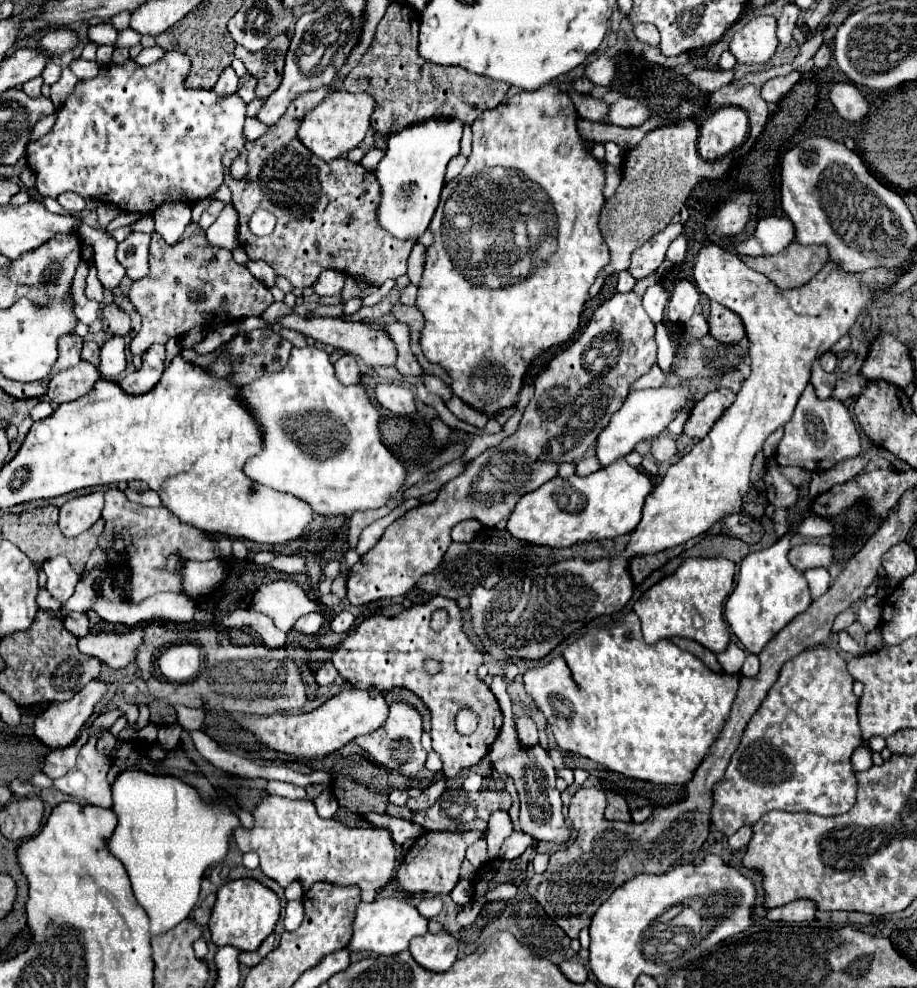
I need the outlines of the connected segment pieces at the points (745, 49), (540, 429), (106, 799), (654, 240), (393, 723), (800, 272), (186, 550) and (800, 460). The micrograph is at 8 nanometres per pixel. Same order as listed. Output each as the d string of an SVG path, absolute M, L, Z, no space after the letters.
M756 16L734 32L730 40L730 52L738 64L764 64L776 52L776 18Z
M616 292L594 312L584 334L572 346L556 354L556 358L548 364L548 368L536 378L534 382L536 394L532 402L524 408L520 426L514 432L514 436L502 440L502 444L482 452L476 460L472 460L460 476L450 480L440 490L434 502L420 504L408 510L396 522L392 522L382 534L382 538L378 540L378 544L352 566L348 576L348 594L346 594L350 604L364 606L376 598L378 600L394 598L412 590L414 584L420 580L420 576L432 572L442 562L442 556L446 554L450 544L450 530L458 522L476 518L484 526L496 526L500 520L506 520L512 514L516 502L526 492L532 492L540 488L544 482L552 480L558 474L560 464L580 460L586 454L586 450L594 446L594 440L598 438L600 430L606 428L606 422L610 422L614 410L618 410L618 406L622 406L622 402L626 400L632 382L638 380L642 374L646 374L654 362L656 362L654 322L644 312L642 298L634 292L624 292L624 294Z
M98 730L90 734L88 742L82 746L78 754L78 762L74 770L70 770L66 776L54 780L54 786L62 790L64 794L88 800L94 806L110 808L112 806L112 794L108 784L108 770L110 770L110 758L104 754L98 754L96 742L102 736L104 730Z
M668 224L666 230L658 232L656 236L652 236L648 242L644 242L642 246L638 246L634 252L632 252L632 262L628 266L628 272L636 278L636 280L642 280L646 278L648 274L656 272L656 268L662 264L664 256L666 256L666 250L670 246L670 242L674 238L678 238L682 234L682 224Z
M394 702L390 706L390 714L388 714L386 722L376 732L358 736L356 744L362 750L366 750L376 764L380 764L388 770L396 770L404 776L412 776L412 774L420 772L426 762L426 750L420 744L420 736L422 736L422 716L412 706L408 706L404 702Z
M792 242L784 252L774 256L742 256L742 262L770 278L778 288L798 288L806 284L828 260L826 246L802 246Z
M118 488L106 490L104 500L102 520L106 526L98 538L98 546L110 554L108 566L124 566L130 570L130 598L136 598L136 602L158 592L182 592L182 576L166 570L166 558L170 554L178 554L180 560L220 558L218 542L210 534L194 526L186 526L164 506L150 508L134 504Z
M808 384L796 404L794 416L784 426L784 438L778 444L776 462L780 466L796 464L810 472L824 472L830 470L836 462L854 458L858 454L860 454L860 436L846 406L836 400L818 400L814 388Z

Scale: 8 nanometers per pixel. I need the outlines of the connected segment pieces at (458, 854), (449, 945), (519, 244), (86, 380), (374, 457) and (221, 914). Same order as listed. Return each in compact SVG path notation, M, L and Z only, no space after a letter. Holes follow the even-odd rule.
M428 832L416 840L416 844L404 856L404 864L398 870L398 882L406 892L430 892L450 894L458 882L458 870L464 860L466 848L480 840L480 832Z
M428 932L426 936L410 940L410 954L422 968L432 972L446 972L456 962L456 938L450 932Z
M546 84L546 86L542 86L542 90L532 90L532 92L518 90L510 96L510 100L506 104L500 104L492 110L482 112L472 124L474 144L472 144L472 154L468 158L468 164L450 184L444 186L438 210L430 222L430 230L434 234L434 244L426 252L426 266L424 266L424 274L422 274L422 282L418 286L418 298L416 298L416 306L422 310L424 320L426 320L424 328L420 332L420 346L422 346L424 356L430 362L440 364L450 374L452 392L464 404L486 414L488 418L504 414L508 408L514 408L518 404L522 380L524 380L528 366L544 350L548 350L556 344L564 344L576 332L578 322L580 322L580 314L584 310L584 302L588 300L588 290L594 284L598 272L610 260L608 246L604 244L600 230L598 230L598 216L600 216L600 208L604 204L604 194L602 194L602 190L604 190L604 162L594 160L592 154L586 150L584 140L578 136L578 130L576 130L576 118L578 118L578 114L574 110L570 96L554 84ZM500 168L516 170L516 172L524 174L528 180L538 184L536 186L538 190L524 190L526 186L522 186L522 184L520 186L510 186L510 184L502 186L504 180L502 180L502 174L498 172ZM548 208L554 208L556 218L548 218Z
M80 362L70 370L62 370L50 378L48 398L52 404L64 404L86 396L98 380L98 370L90 362Z
M306 346L306 348L294 348L290 352L290 360L288 364L280 370L280 372L274 372L274 374L266 374L258 380L254 380L250 386L238 390L238 400L248 408L252 410L252 418L258 422L260 430L262 430L262 440L264 440L264 446L262 450L254 456L254 458L248 458L246 460L246 466L244 466L244 474L258 482L258 484L264 484L268 488L274 488L274 490L280 490L280 492L290 492L292 496L296 496L298 500L302 502L308 502L310 508L320 514L320 516L346 516L346 514L354 514L358 510L372 510L372 508L380 508L388 502L388 498L392 494L398 492L398 488L402 486L404 478L406 478L406 470L404 466L392 456L392 452L382 444L380 440L380 412L372 406L372 402L368 400L366 392L364 392L364 386L362 384L354 384L354 386L344 386L338 382L338 378L334 376L334 366L330 364L328 360L328 354L316 346Z
M242 878L242 880L226 882L218 890L208 928L212 934L212 942L216 946L230 944L230 946L238 948L240 952L254 952L266 940L266 936L274 932L278 916L280 916L278 896L270 888L262 886L258 880Z

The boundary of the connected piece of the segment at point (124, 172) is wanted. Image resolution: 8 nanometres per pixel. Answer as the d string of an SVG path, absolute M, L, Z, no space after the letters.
M166 52L166 56L150 66L138 66L132 60L124 62L122 66L102 66L96 78L90 80L80 80L74 88L74 92L64 100L64 104L58 108L58 120L54 124L54 128L28 144L28 166L36 176L36 192L38 196L50 196L56 198L62 192L78 192L82 198L96 198L100 202L108 202L118 206L122 212L142 212L142 214L152 214L160 204L164 202L186 202L192 204L198 198L204 198L208 194L212 194L220 184L222 184L222 174L224 174L224 166L222 166L222 156L226 150L242 150L244 148L244 138L242 138L242 128L244 128L244 120L246 120L246 102L242 102L242 98L238 94L232 96L218 96L214 90L190 90L184 86L184 78L190 74L190 60L186 58L186 54L182 52Z

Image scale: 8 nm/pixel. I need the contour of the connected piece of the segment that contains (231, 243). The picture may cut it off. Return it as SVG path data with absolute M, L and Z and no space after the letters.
M232 204L224 206L216 222L206 230L206 238L210 246L220 246L226 250L234 250L238 246L236 238L236 226L238 226L238 214Z

